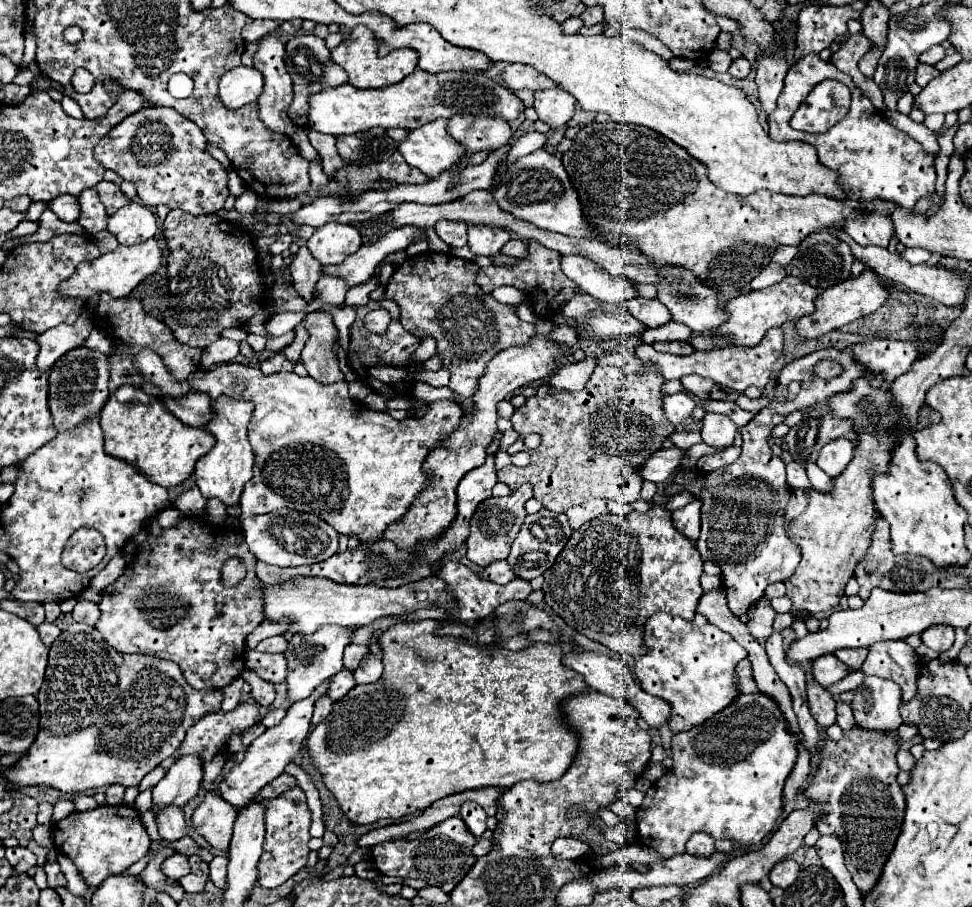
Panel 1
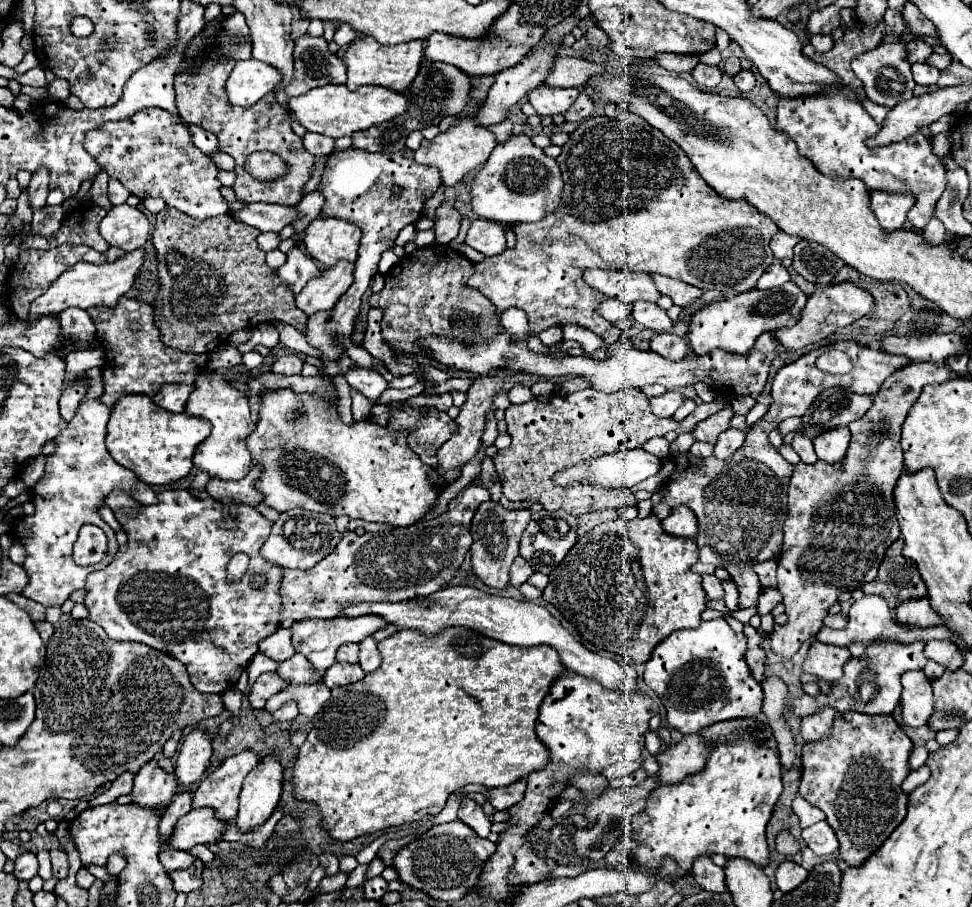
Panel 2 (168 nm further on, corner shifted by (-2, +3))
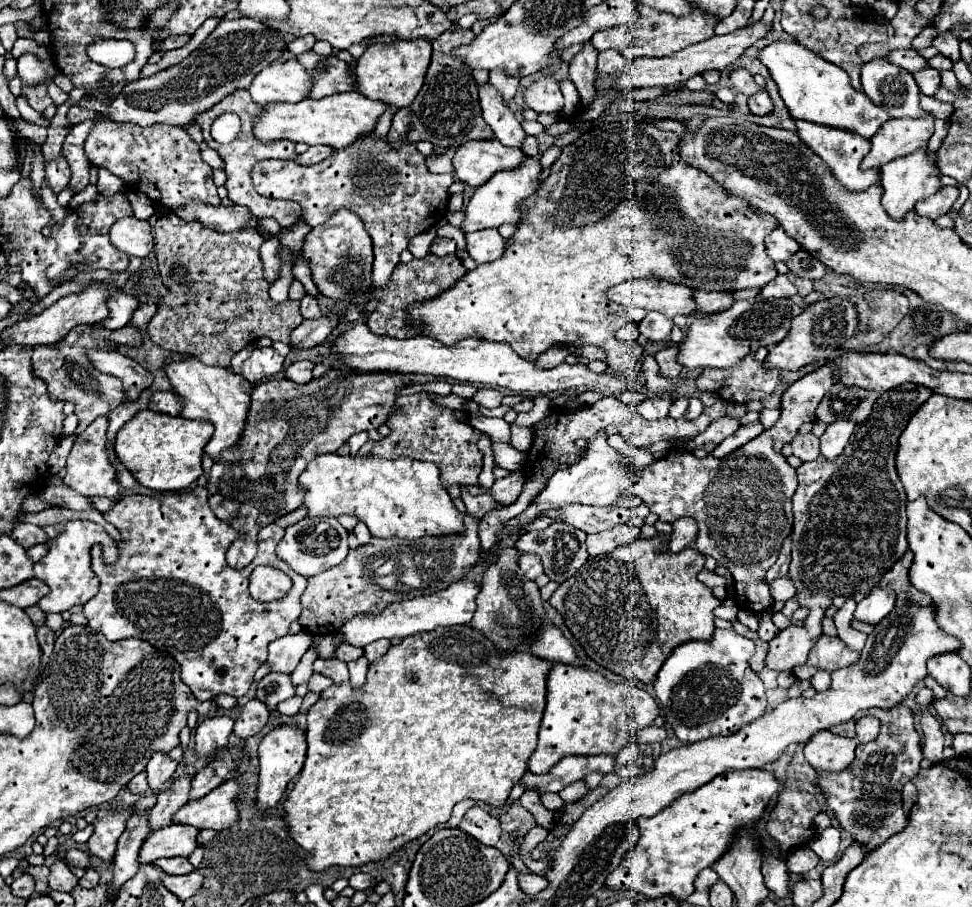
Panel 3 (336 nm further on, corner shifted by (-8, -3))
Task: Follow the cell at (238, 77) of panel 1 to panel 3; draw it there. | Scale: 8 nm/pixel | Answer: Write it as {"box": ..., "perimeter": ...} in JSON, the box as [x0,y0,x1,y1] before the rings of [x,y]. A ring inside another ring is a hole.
{"box":[250,56,312,106],"perimeter":[[[290,56],[288,60],[278,60],[272,66],[264,68],[250,86],[250,96],[260,106],[266,106],[270,102],[300,102],[308,98],[312,88],[312,78],[300,66],[296,56]]]}

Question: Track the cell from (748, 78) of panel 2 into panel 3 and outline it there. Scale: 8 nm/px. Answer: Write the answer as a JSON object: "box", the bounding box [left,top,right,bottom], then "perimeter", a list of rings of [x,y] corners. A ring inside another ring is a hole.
{"box":[748,92,774,116],"perimeter":[[[758,92],[758,94],[750,96],[748,106],[750,106],[750,112],[756,114],[756,116],[766,116],[774,110],[774,104],[772,104],[772,100],[766,92]]]}

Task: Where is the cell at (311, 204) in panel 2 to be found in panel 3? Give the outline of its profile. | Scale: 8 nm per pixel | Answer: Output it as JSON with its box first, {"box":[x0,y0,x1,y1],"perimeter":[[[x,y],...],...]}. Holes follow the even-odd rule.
{"box":[292,256,320,298],"perimeter":[[[300,256],[298,262],[292,266],[292,274],[294,274],[294,278],[296,278],[298,282],[302,282],[306,294],[312,294],[312,298],[318,298],[318,296],[320,296],[318,288],[316,288],[314,282],[312,282],[312,276],[310,276],[310,270],[308,270],[308,262],[304,262],[302,256]]]}

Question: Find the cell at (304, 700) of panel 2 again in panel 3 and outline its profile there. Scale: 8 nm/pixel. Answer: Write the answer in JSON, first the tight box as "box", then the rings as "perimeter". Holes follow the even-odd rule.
{"box":[308,674,332,692],"perimeter":[[[312,674],[312,678],[308,680],[308,688],[312,690],[312,692],[324,692],[328,686],[332,684],[332,680],[328,680],[326,676],[322,676],[322,674]]]}

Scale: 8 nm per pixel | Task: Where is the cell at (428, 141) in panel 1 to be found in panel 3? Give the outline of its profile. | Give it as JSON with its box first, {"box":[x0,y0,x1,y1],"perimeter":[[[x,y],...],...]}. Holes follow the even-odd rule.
{"box":[452,140,522,188],"perimeter":[[[472,140],[460,146],[452,158],[454,178],[478,188],[500,170],[516,170],[522,160],[520,148],[508,148],[498,140]]]}

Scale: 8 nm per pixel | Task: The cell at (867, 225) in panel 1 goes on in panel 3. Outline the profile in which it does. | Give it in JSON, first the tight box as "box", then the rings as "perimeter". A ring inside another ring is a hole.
{"box":[880,150,942,218],"perimeter":[[[916,150],[908,156],[896,158],[894,162],[888,162],[882,166],[880,170],[880,180],[882,180],[882,188],[884,188],[884,196],[882,196],[882,206],[884,210],[892,216],[892,218],[904,218],[904,214],[908,210],[914,208],[914,204],[920,198],[928,198],[932,196],[936,190],[942,188],[940,184],[940,170],[936,168],[936,162],[930,158],[928,150]]]}

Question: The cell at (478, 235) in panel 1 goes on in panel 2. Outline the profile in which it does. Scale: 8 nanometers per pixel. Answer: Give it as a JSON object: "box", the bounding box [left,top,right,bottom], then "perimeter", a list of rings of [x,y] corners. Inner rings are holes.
{"box":[466,220,506,256],"perimeter":[[[474,220],[466,234],[466,244],[484,256],[496,256],[506,248],[504,226],[492,220]]]}

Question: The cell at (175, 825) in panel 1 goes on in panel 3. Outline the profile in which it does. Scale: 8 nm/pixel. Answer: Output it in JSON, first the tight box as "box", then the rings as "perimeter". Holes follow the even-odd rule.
{"box":[146,752,178,794],"perimeter":[[[156,752],[150,758],[150,762],[146,766],[146,772],[148,772],[148,782],[150,782],[152,792],[158,794],[166,786],[166,782],[172,780],[172,776],[176,772],[176,766],[178,766],[178,762],[172,760],[168,754],[162,754],[162,752]]]}

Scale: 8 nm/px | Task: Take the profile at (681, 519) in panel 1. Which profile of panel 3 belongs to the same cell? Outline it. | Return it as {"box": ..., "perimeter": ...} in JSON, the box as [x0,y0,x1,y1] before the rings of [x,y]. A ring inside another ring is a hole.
{"box":[668,518,696,552],"perimeter":[[[680,518],[672,524],[672,528],[674,532],[668,544],[670,552],[682,552],[696,540],[696,522],[692,522],[692,518]]]}

